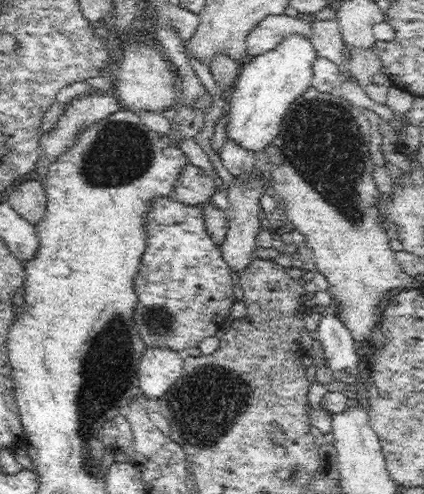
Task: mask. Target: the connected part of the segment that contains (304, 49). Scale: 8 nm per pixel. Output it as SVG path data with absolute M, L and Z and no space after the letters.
M293 33L284 37L275 49L241 65L235 87L227 97L227 139L248 151L264 151L278 135L278 127L292 101L312 85L312 66L318 57L311 38Z

